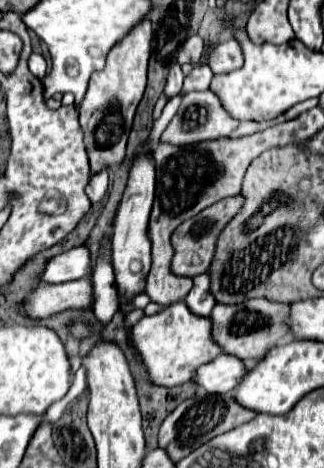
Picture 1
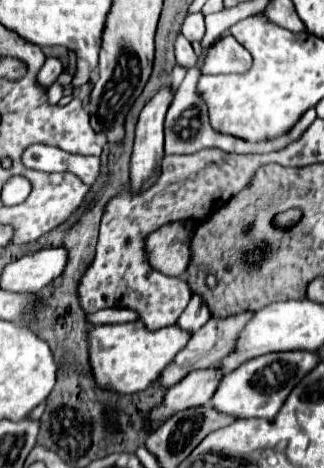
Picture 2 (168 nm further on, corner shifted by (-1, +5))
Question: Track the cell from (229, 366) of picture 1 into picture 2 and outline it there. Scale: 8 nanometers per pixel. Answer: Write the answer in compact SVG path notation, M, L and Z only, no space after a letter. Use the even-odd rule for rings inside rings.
M206 367L188 373L180 383L168 389L164 401L156 409L152 409L150 419L156 421L162 417L170 417L172 413L182 409L206 405L214 395L214 389L218 387L218 381L222 381L222 377L224 373L218 367Z

